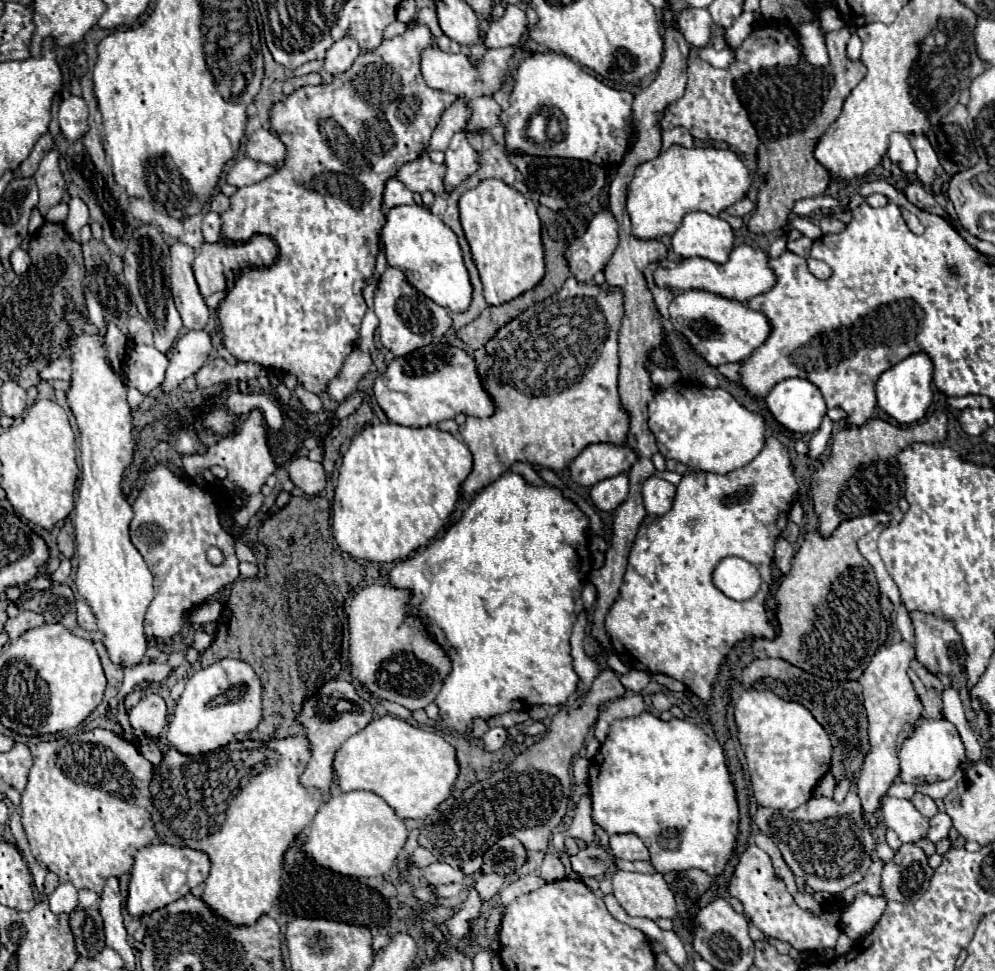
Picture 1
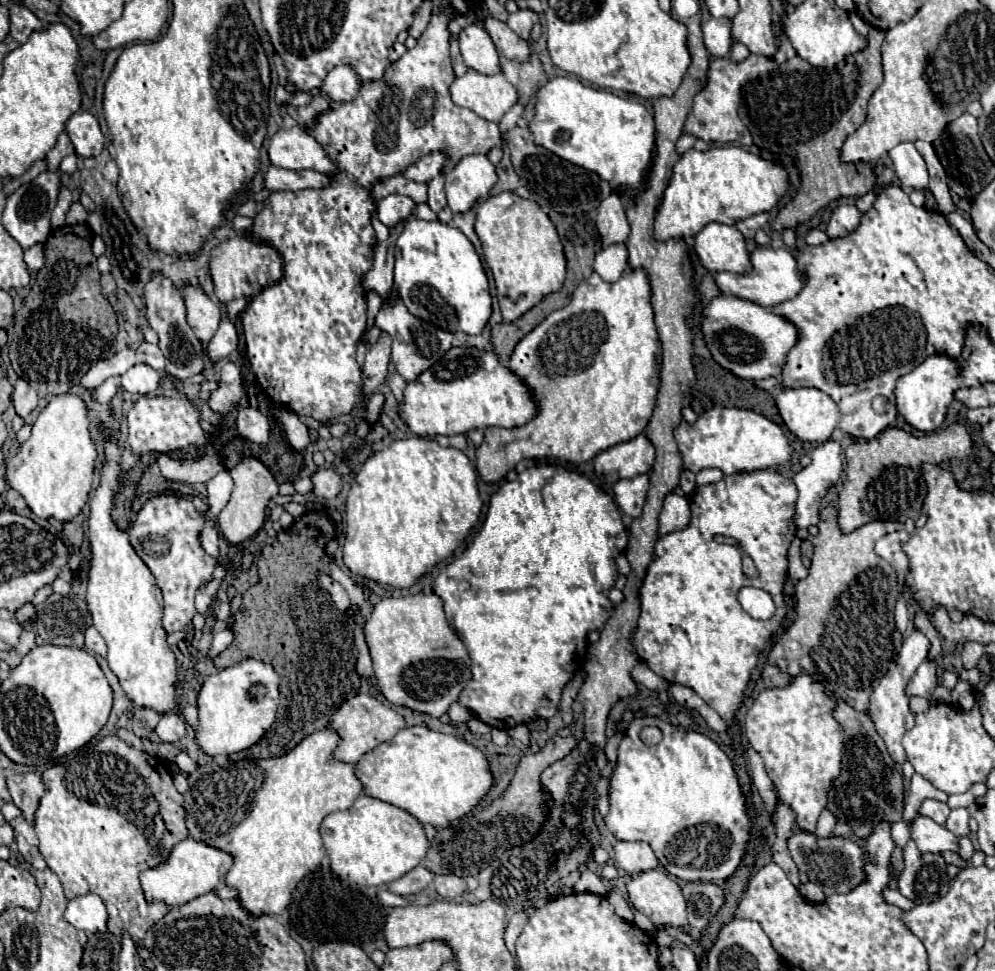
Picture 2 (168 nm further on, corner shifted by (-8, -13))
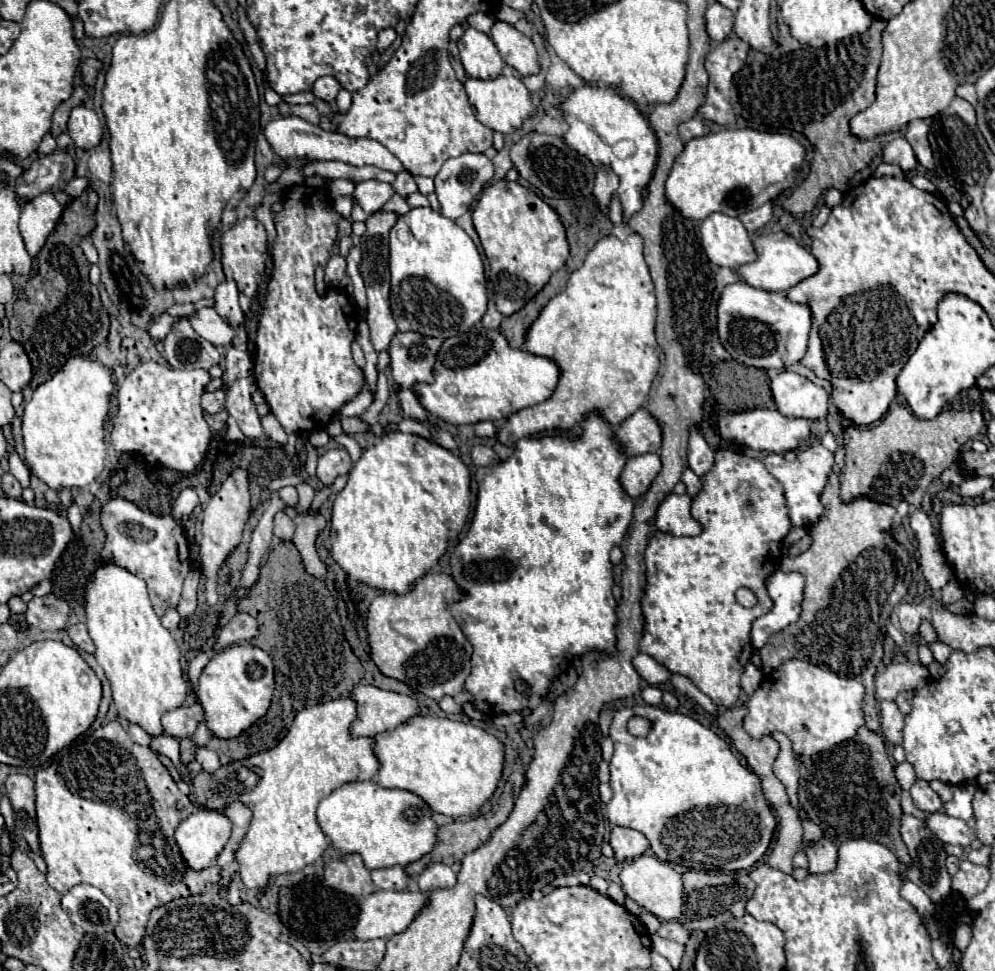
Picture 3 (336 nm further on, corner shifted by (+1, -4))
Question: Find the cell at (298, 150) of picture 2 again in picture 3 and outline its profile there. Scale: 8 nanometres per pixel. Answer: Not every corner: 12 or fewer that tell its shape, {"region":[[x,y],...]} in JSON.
{"region":[[275,116],[265,138],[283,158],[341,160],[403,172],[385,146],[297,116]]}

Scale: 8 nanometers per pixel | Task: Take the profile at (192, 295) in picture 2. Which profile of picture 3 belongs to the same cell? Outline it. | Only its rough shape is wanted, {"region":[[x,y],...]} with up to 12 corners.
{"region":[[197,308],[189,324],[201,338],[227,346],[235,330],[213,308]]}

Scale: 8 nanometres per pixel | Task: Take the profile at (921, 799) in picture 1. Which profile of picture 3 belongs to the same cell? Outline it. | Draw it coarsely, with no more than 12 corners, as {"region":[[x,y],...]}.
{"region":[[925,780],[911,788],[913,804],[923,812],[937,812],[941,798]]}

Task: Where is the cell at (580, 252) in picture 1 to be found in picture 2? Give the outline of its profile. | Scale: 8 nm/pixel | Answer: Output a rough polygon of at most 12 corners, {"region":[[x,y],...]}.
{"region":[[618,193],[598,207],[602,245],[624,243],[630,227]]}

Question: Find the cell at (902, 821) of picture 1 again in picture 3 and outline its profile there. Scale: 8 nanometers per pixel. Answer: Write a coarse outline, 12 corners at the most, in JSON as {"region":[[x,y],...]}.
{"region":[[941,812],[927,816],[927,828],[945,844],[967,848],[975,840],[963,820]]}

